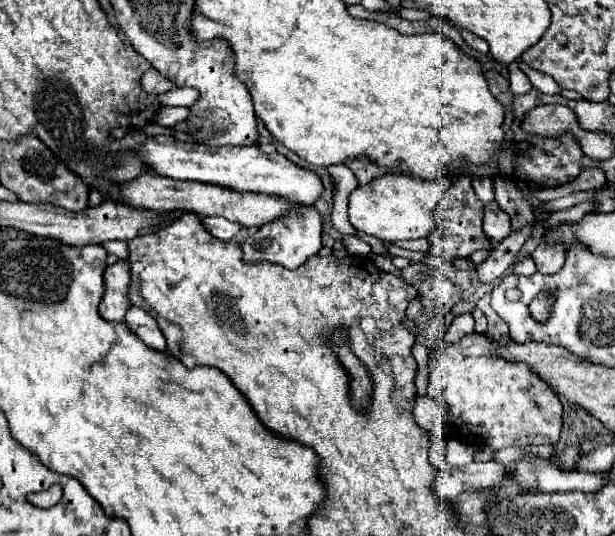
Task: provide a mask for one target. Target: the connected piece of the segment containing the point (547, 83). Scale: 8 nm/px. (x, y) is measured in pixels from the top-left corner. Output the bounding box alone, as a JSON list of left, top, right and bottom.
[520,64,560,94]

